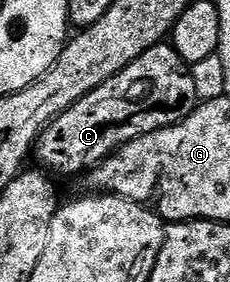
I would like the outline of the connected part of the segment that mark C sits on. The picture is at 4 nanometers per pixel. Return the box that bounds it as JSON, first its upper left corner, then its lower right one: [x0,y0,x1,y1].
[33,43,200,175]

